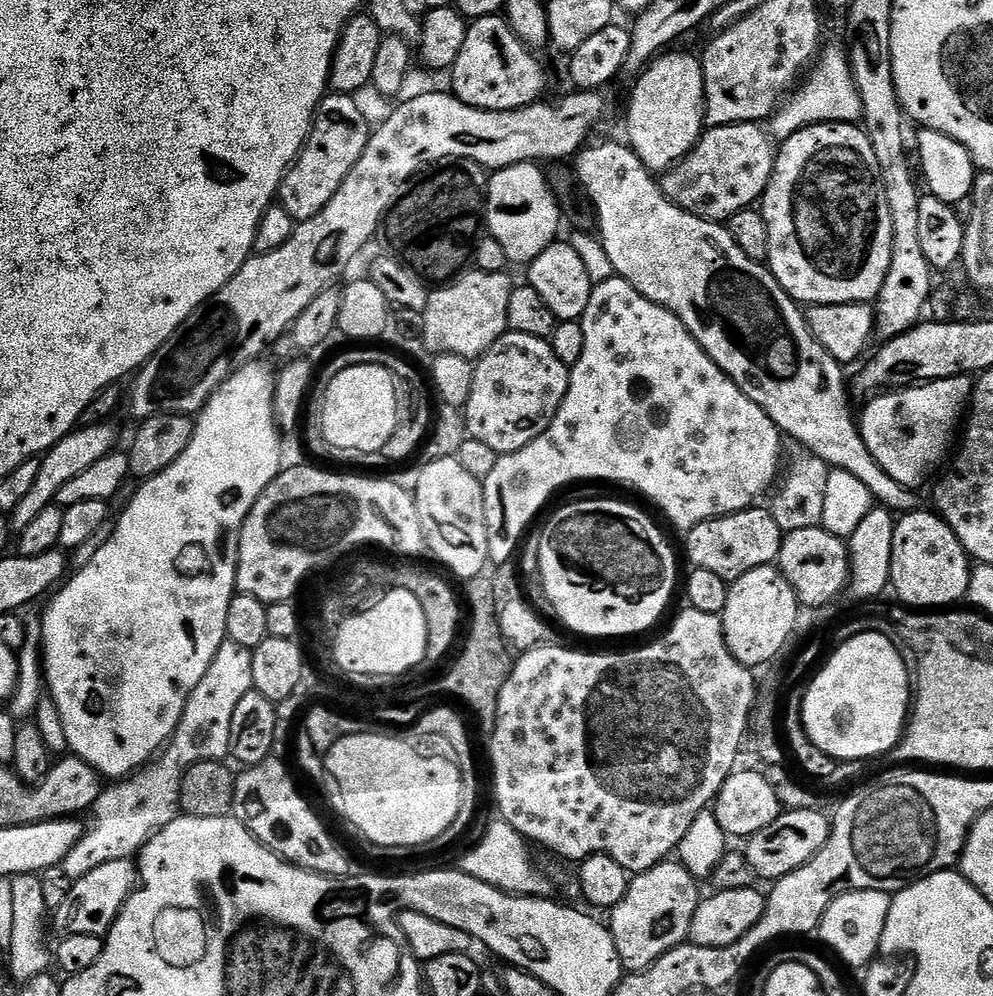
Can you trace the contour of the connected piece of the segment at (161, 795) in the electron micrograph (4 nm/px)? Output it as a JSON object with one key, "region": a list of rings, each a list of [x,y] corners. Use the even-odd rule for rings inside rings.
{"region":[[[225,639],[210,662],[210,670],[194,686],[188,695],[182,716],[174,734],[162,751],[139,772],[121,779],[101,791],[100,797],[90,809],[92,821],[87,821],[84,836],[64,859],[66,874],[73,878],[90,874],[106,862],[132,860],[139,857],[146,842],[170,822],[174,822],[180,811],[182,778],[190,766],[207,760],[227,761],[230,756],[230,721],[238,702],[253,691],[254,658],[252,649],[238,646],[238,642]]]}

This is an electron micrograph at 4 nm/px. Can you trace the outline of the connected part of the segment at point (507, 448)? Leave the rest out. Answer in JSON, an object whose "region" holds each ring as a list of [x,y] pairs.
{"region":[[[507,331],[498,338],[498,342],[494,342],[494,346],[485,350],[475,365],[474,386],[462,409],[466,432],[471,439],[486,442],[486,446],[497,454],[507,454],[522,450],[522,446],[534,442],[534,438],[550,427],[554,414],[558,414],[558,406],[562,406],[562,398],[566,398],[570,369],[558,362],[558,354],[554,354],[548,340]]]}

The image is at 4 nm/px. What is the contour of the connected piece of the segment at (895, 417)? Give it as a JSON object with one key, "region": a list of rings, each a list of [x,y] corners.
{"region":[[[955,376],[945,380],[929,380],[927,384],[918,384],[911,388],[898,388],[876,394],[867,401],[864,417],[859,417],[858,427],[864,437],[870,454],[880,463],[882,470],[894,478],[903,488],[919,489],[919,484],[939,466],[952,444],[952,435],[962,424],[962,417],[969,407],[974,380],[972,376]]]}

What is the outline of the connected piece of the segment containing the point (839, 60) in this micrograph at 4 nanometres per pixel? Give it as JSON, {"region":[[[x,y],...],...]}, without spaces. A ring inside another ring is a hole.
{"region":[[[825,47],[799,87],[772,113],[770,132],[777,141],[783,142],[811,124],[856,124],[861,116],[860,95],[848,65],[847,51],[843,47]]]}

